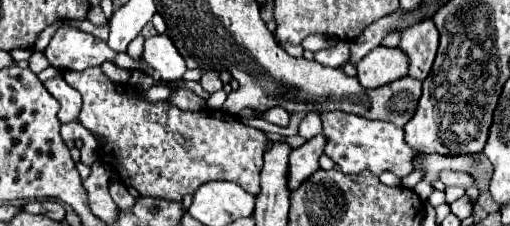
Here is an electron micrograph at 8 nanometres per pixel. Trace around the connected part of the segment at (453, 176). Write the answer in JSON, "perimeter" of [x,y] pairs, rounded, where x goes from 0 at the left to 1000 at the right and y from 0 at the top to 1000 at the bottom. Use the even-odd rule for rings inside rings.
{"perimeter":[[[869,761],[865,805],[873,823],[904,823],[908,841],[931,823],[931,788],[924,770],[908,770],[908,761]]]}

